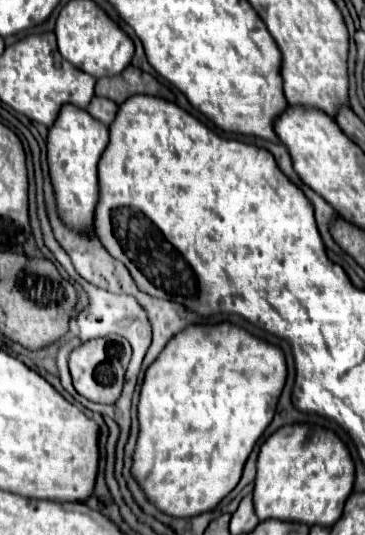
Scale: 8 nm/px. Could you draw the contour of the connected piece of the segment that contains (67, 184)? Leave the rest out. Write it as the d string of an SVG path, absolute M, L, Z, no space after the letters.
M65 106L65 110L61 110L61 118L57 118L57 122L53 122L53 126L49 128L47 160L55 198L63 222L73 230L81 232L87 228L93 234L93 210L99 198L97 162L107 148L107 142L107 126L101 126L101 122L97 122L85 110L77 110L77 106Z

